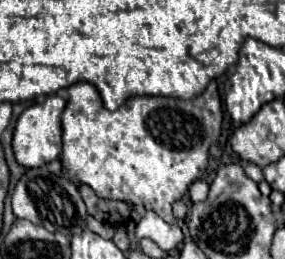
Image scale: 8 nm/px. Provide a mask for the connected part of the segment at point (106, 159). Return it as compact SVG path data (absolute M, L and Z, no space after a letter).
M215 80L209 82L203 94L191 100L177 100L165 96L133 96L115 112L109 112L101 106L99 92L89 82L75 82L67 88L69 100L61 116L63 128L63 150L61 150L61 176L69 178L77 186L87 184L95 190L99 198L123 200L133 204L143 204L147 210L155 210L165 222L173 224L175 218L171 214L173 202L181 200L187 188L201 178L207 168L209 148L219 140L221 134L221 98L217 92Z

